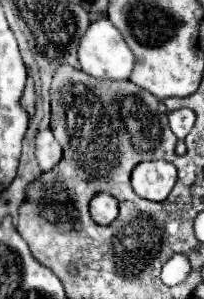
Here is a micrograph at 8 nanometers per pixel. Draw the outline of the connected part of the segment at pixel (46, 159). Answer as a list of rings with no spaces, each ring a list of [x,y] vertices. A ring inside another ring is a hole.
[[[49,129],[45,131],[39,131],[37,133],[37,161],[39,161],[39,167],[43,171],[51,171],[51,167],[55,167],[55,163],[59,163],[61,159],[61,147],[59,147],[59,141],[53,137],[53,133]]]

